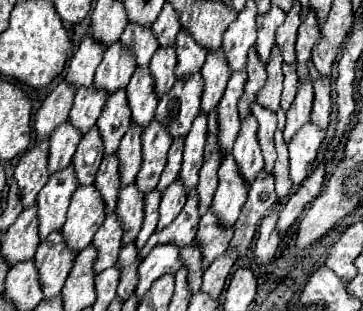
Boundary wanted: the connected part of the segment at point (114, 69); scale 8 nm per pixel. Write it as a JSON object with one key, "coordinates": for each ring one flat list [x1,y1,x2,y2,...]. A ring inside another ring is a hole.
{"coordinates":[[114,43,104,53,102,63,96,69,94,87,106,91,108,95,114,95,118,89,124,89,128,85,128,79,134,73,134,59,128,51,120,47,120,43]]}

